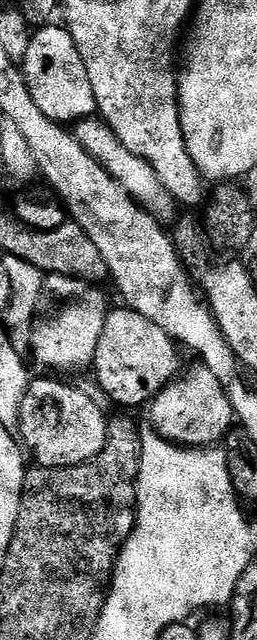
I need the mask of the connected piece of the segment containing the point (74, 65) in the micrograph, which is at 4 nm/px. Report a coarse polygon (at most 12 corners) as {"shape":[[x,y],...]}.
{"shape":[[39,27],[20,61],[32,102],[66,126],[93,117],[65,27]]}

